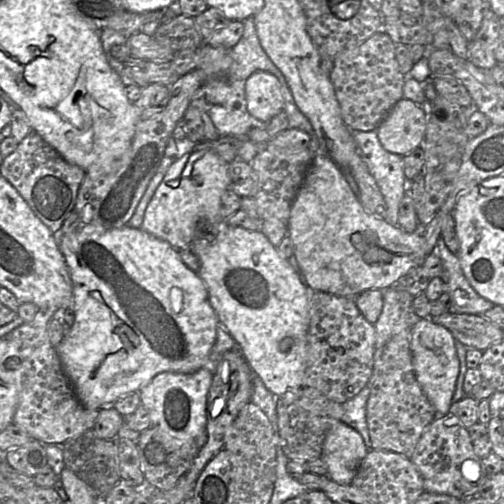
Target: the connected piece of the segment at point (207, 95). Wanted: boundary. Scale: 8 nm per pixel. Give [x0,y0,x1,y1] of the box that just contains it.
[190,18,320,154]

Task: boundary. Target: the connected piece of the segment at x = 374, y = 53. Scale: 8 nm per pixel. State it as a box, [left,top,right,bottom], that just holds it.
[329,31,406,131]

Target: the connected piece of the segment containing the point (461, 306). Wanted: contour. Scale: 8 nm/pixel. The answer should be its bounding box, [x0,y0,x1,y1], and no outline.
[436,238,495,315]

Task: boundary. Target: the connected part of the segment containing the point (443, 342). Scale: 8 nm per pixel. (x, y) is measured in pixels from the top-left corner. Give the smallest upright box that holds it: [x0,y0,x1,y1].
[410,318,460,415]

